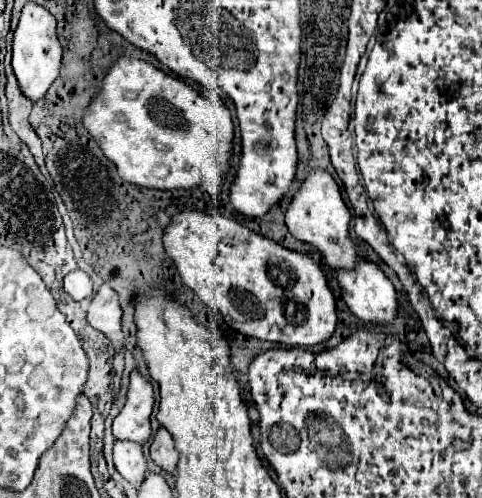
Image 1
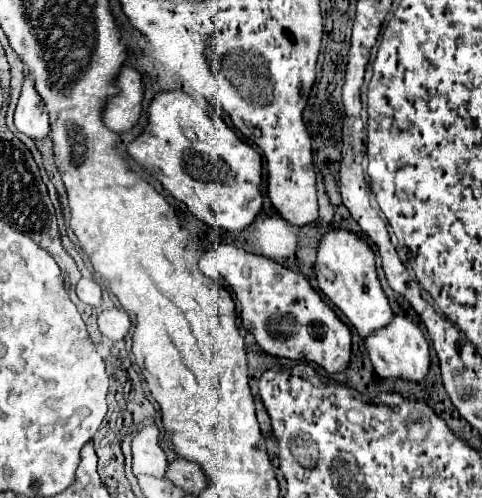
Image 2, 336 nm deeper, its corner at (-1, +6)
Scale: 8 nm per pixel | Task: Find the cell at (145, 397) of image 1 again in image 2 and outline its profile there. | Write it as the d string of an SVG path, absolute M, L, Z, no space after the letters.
M145 426L133 438L133 472L165 478L169 460L159 446L159 430L155 426Z

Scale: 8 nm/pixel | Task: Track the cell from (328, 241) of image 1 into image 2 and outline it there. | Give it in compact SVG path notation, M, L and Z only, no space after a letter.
M347 230L327 232L317 252L315 274L317 274L317 284L323 290L323 294L345 314L349 324L357 330L357 334L363 340L391 324L393 312L377 278L375 254L369 248L369 244L357 238L355 234Z

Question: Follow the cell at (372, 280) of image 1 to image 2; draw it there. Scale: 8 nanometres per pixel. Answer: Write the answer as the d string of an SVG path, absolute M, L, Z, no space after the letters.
M395 316L393 322L375 332L365 340L365 348L369 352L371 364L375 372L381 378L393 378L393 380L405 380L405 382L423 382L429 374L431 356L429 356L429 342L425 340L419 326L409 320L407 316Z

